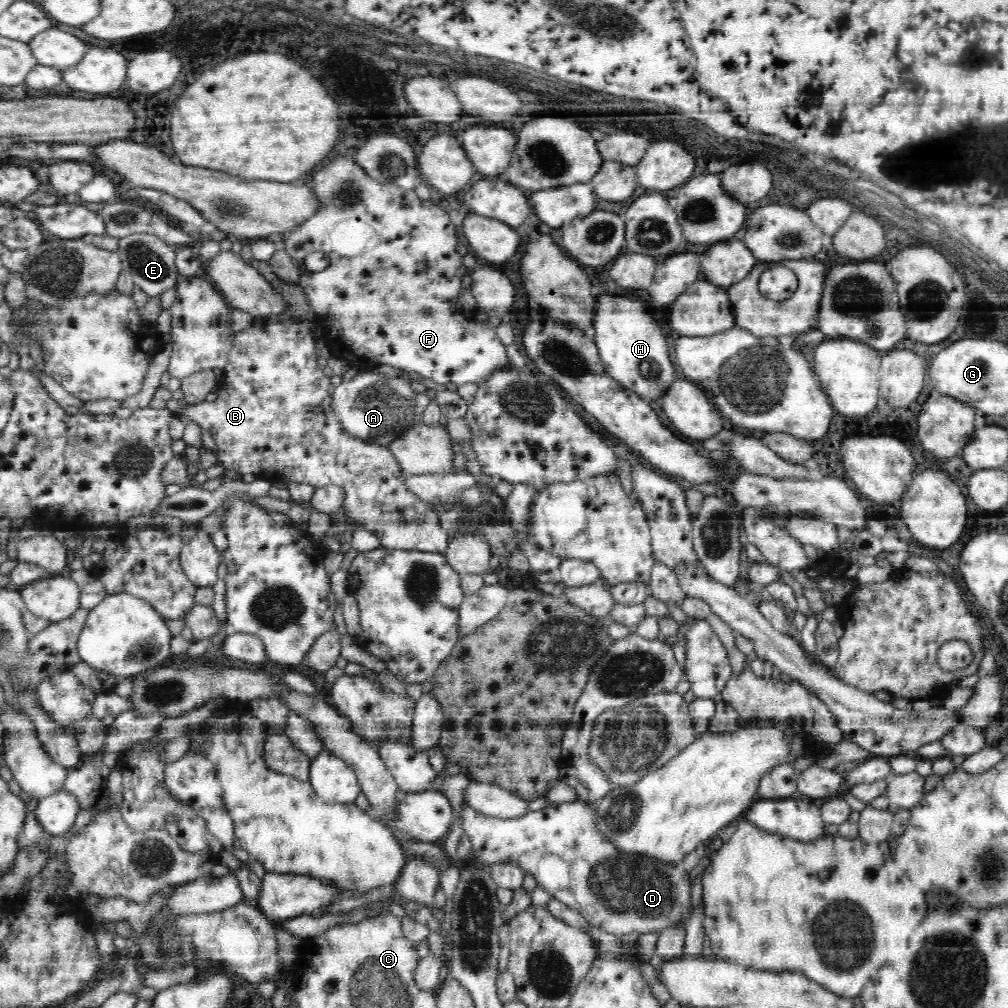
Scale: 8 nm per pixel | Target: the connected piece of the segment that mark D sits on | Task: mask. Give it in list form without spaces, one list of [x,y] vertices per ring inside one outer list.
[[[586,801],[564,802],[548,805],[539,811],[528,811],[524,816],[503,819],[484,815],[472,807],[464,807],[459,814],[460,825],[472,843],[471,854],[480,860],[480,868],[495,862],[512,861],[522,869],[534,874],[536,884],[572,910],[578,911],[590,925],[603,928],[606,932],[623,935],[631,932],[648,934],[663,928],[676,928],[690,916],[690,890],[692,882],[684,867],[663,866],[651,858],[636,853],[618,851],[618,847],[599,832],[594,806]]]

